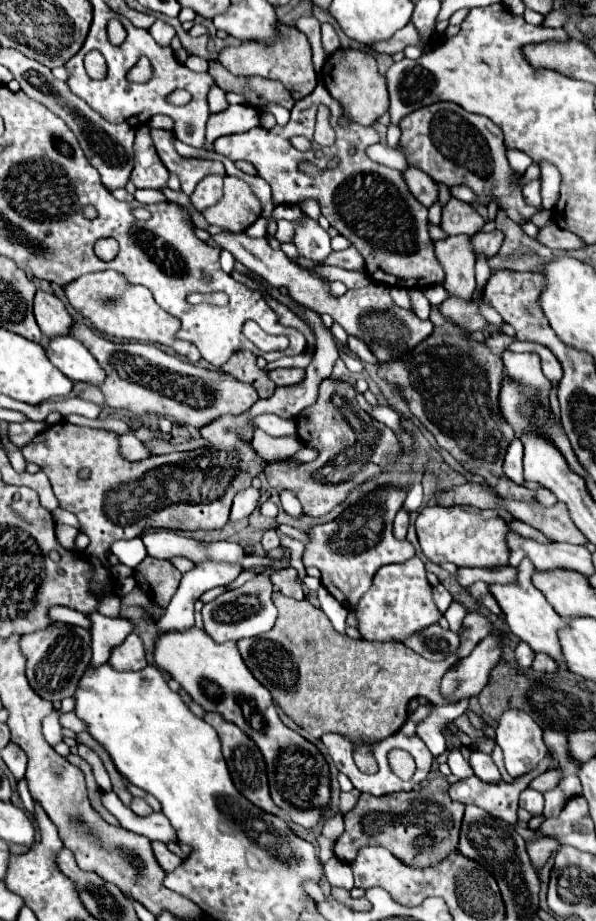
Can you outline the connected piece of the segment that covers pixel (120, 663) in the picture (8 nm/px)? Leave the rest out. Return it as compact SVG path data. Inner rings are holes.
M130 634L126 642L112 652L108 662L116 670L142 670L146 666L146 652L142 640L136 634Z

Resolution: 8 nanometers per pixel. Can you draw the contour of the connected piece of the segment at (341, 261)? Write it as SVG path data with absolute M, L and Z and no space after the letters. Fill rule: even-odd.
M354 246L342 250L342 252L334 252L334 254L330 254L330 258L324 258L324 260L318 263L327 266L339 266L340 268L346 268L346 270L364 272L364 260L362 260L360 252Z

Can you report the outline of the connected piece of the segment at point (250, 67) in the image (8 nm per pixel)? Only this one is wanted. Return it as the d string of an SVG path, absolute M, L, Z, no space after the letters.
M278 24L278 40L272 42L272 46L266 46L264 42L242 42L238 46L226 46L218 54L218 62L226 66L234 76L262 76L270 80L282 82L294 100L306 98L316 88L316 72L312 66L312 50L308 38L296 30L294 26Z

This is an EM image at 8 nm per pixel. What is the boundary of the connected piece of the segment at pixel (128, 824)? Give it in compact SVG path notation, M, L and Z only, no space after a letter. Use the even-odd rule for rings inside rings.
M110 792L110 794L104 794L102 798L102 806L110 812L110 814L114 814L116 818L118 818L118 822L120 822L120 826L122 828L126 828L126 830L130 830L130 832L134 832L134 834L140 834L140 836L146 836L148 840L158 840L158 842L164 842L164 844L168 844L168 842L174 842L174 844L178 844L180 848L182 848L182 852L186 852L186 854L190 854L190 846L186 846L184 842L180 842L178 840L178 836L176 836L176 830L172 828L172 824L168 822L168 818L160 812L160 814L150 814L150 816L146 816L146 818L140 818L140 816L136 816L130 808L126 808L120 800L118 800L118 796L114 794L114 792Z

